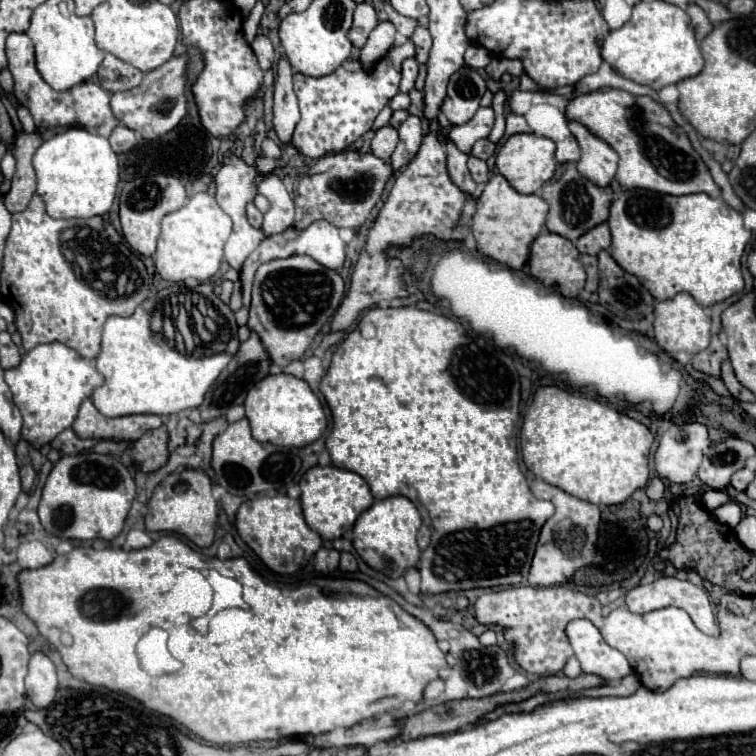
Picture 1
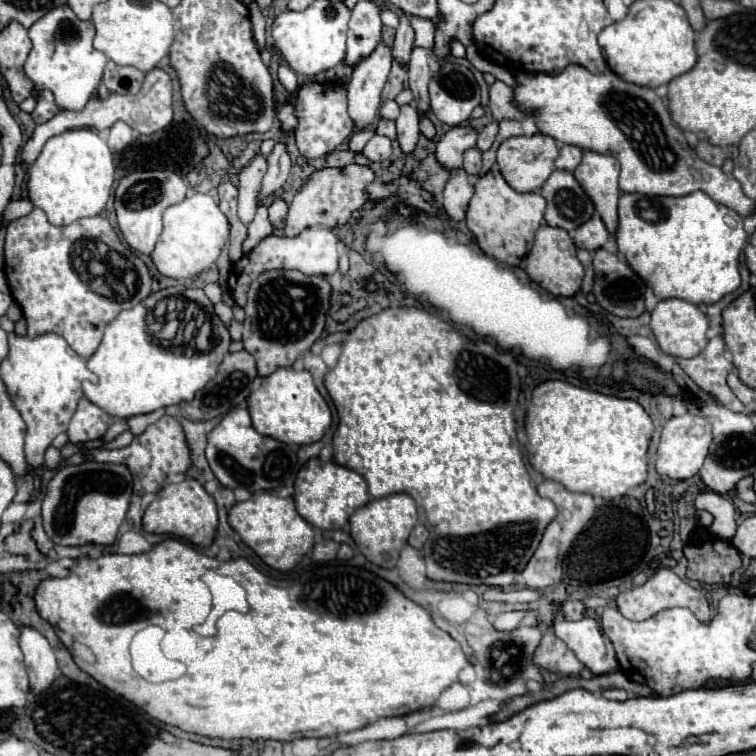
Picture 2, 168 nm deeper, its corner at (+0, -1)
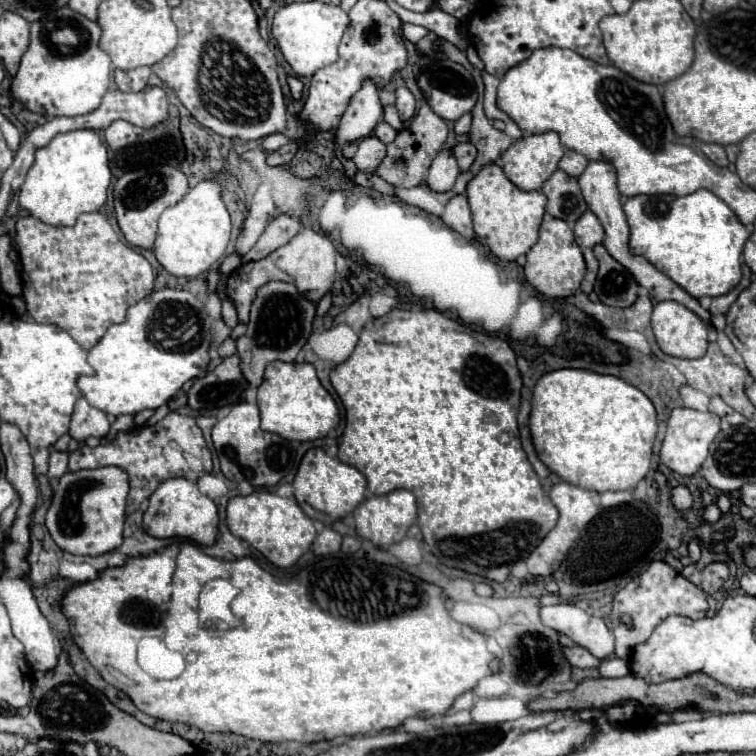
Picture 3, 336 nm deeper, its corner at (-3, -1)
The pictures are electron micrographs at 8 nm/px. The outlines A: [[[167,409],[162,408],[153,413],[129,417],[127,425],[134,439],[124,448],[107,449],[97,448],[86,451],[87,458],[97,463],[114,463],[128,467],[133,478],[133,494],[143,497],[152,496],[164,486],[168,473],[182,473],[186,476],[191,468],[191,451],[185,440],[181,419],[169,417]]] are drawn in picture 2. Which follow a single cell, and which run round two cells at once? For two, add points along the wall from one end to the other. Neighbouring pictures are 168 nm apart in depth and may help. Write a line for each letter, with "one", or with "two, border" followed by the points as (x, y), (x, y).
A: two, border (166, 411), (150, 424), (134, 437)

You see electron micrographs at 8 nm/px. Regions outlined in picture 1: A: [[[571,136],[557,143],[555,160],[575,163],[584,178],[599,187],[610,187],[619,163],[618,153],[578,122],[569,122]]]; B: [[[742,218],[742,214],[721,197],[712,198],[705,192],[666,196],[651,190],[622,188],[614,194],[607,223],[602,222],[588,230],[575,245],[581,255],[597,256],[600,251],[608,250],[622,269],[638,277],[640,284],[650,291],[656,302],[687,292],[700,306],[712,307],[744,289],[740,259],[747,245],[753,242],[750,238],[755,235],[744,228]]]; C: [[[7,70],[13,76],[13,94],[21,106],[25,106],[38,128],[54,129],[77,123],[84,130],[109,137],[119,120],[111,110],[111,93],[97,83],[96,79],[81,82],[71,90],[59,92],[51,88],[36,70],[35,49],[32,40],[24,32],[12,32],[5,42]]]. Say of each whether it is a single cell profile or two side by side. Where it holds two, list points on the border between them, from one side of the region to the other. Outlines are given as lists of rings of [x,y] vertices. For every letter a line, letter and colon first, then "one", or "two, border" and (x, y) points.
A: two, border (571, 135), (578, 143), (580, 151), (579, 158), (574, 162)
B: two, border (607, 223), (606, 225), (610, 233), (609, 249)
C: one

